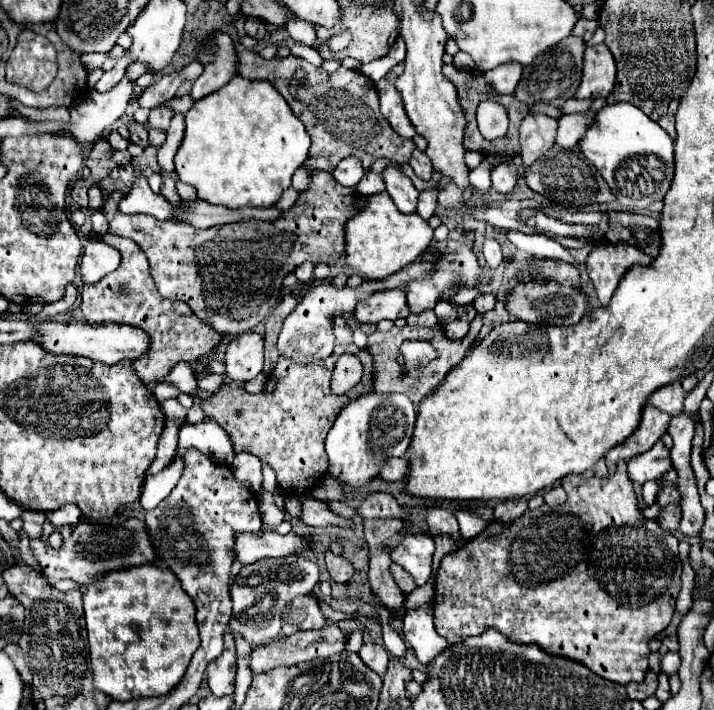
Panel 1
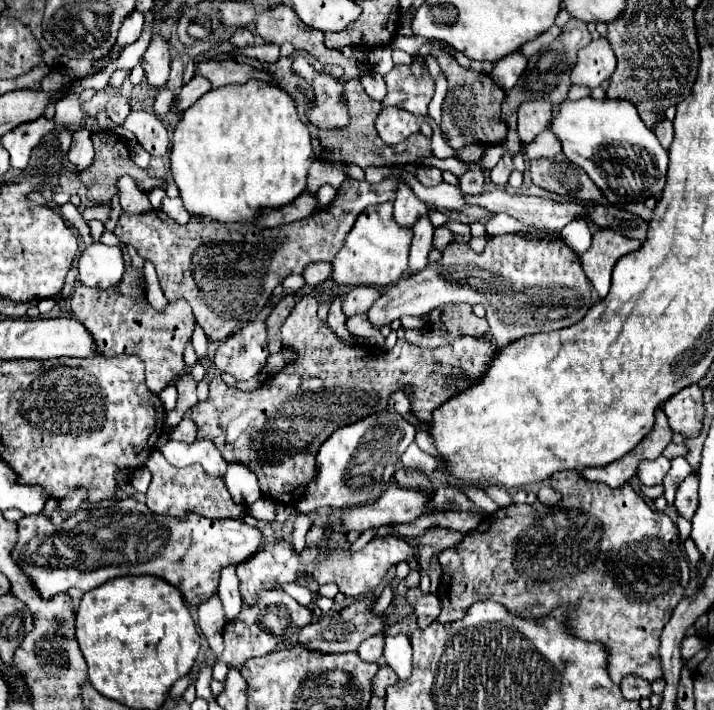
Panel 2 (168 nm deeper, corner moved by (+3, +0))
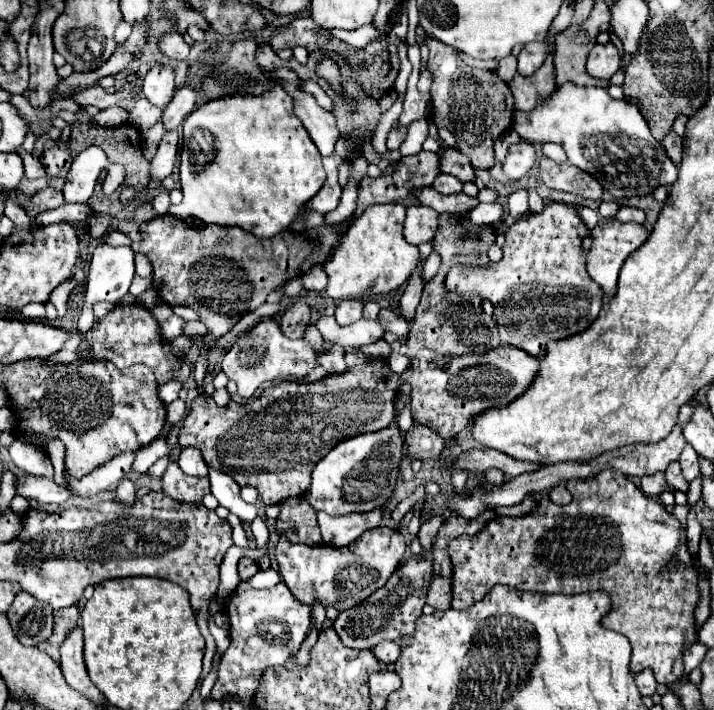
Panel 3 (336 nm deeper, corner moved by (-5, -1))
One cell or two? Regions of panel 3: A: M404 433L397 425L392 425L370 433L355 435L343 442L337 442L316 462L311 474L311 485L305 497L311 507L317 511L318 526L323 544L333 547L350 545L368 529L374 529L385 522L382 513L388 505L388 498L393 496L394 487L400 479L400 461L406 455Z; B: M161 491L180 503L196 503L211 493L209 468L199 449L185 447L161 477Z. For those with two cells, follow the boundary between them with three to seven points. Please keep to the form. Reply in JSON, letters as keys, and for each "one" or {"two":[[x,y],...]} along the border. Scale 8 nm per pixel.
{"A":{"two":[[384,509],[378,507],[374,510],[341,515],[328,514],[322,511],[317,512]]},"B":{"two":[[177,461],[177,465],[184,472],[208,478]]}}

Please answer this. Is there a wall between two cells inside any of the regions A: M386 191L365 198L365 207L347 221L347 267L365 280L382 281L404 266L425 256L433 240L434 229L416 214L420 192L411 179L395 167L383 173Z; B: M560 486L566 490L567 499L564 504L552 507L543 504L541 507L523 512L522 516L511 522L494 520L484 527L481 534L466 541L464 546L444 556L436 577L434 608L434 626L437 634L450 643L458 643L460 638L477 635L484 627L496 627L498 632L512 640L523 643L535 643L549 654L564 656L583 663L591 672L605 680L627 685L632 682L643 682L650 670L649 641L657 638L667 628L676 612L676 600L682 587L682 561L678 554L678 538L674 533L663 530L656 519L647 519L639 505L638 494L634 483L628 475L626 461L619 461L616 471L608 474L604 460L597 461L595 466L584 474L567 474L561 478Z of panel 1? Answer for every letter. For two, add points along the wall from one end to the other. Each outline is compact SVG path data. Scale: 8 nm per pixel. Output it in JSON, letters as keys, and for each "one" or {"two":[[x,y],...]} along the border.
{"A":{"two":[[386,191],[394,206],[400,212],[415,213]]},"B":"one"}

